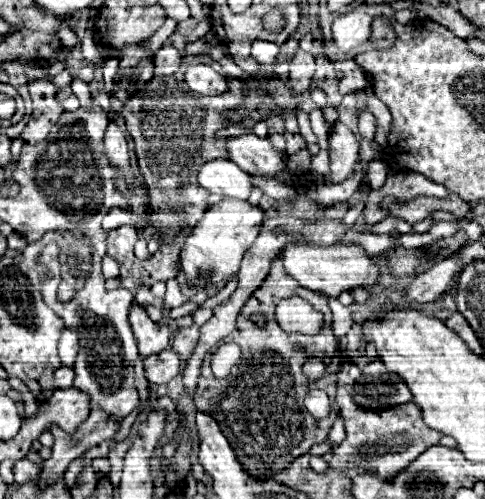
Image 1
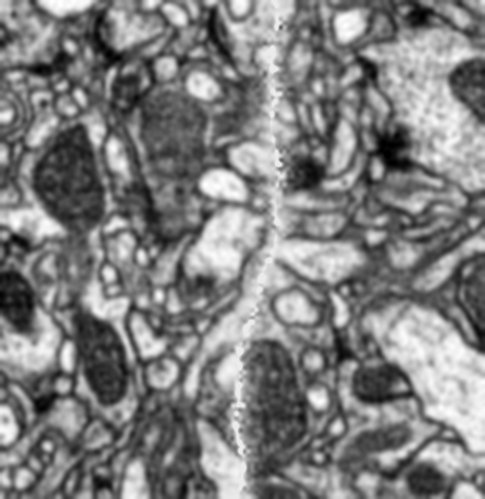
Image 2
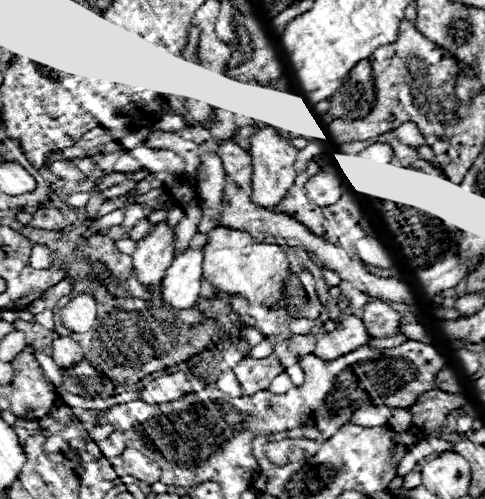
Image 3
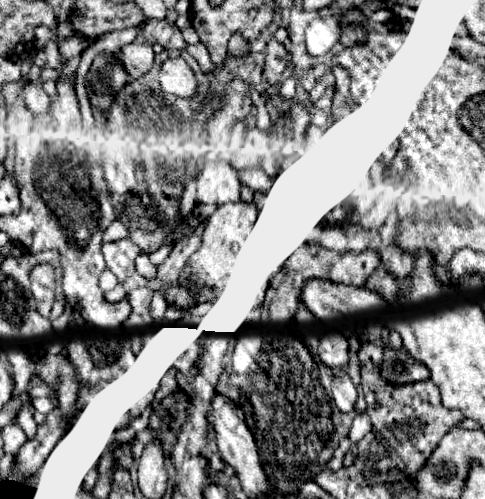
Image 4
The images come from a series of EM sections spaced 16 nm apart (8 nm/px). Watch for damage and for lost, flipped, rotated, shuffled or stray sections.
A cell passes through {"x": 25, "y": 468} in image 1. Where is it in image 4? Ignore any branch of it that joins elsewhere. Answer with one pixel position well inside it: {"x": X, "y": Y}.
{"x": 14, "y": 437}

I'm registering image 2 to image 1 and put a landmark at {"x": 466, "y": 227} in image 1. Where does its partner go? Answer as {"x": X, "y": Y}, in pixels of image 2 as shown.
{"x": 466, "y": 220}

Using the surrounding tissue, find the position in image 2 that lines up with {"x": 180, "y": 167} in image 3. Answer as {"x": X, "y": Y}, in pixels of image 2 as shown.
{"x": 328, "y": 174}

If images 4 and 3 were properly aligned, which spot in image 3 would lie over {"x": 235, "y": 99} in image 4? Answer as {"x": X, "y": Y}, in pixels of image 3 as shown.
{"x": 92, "y": 254}

